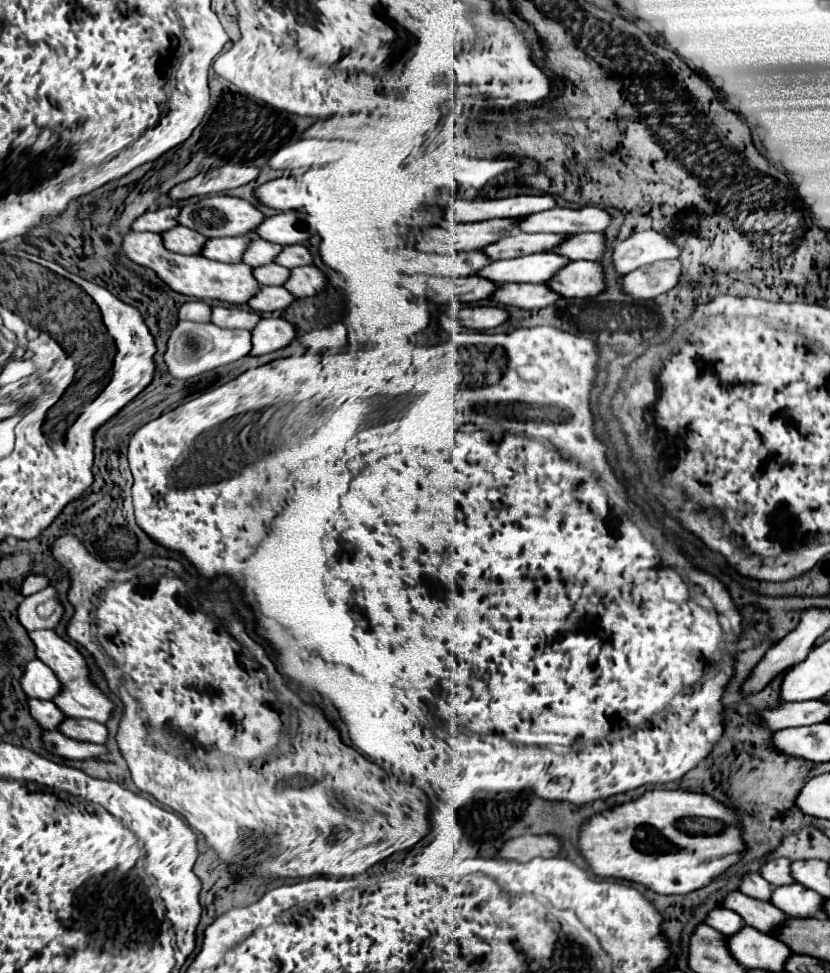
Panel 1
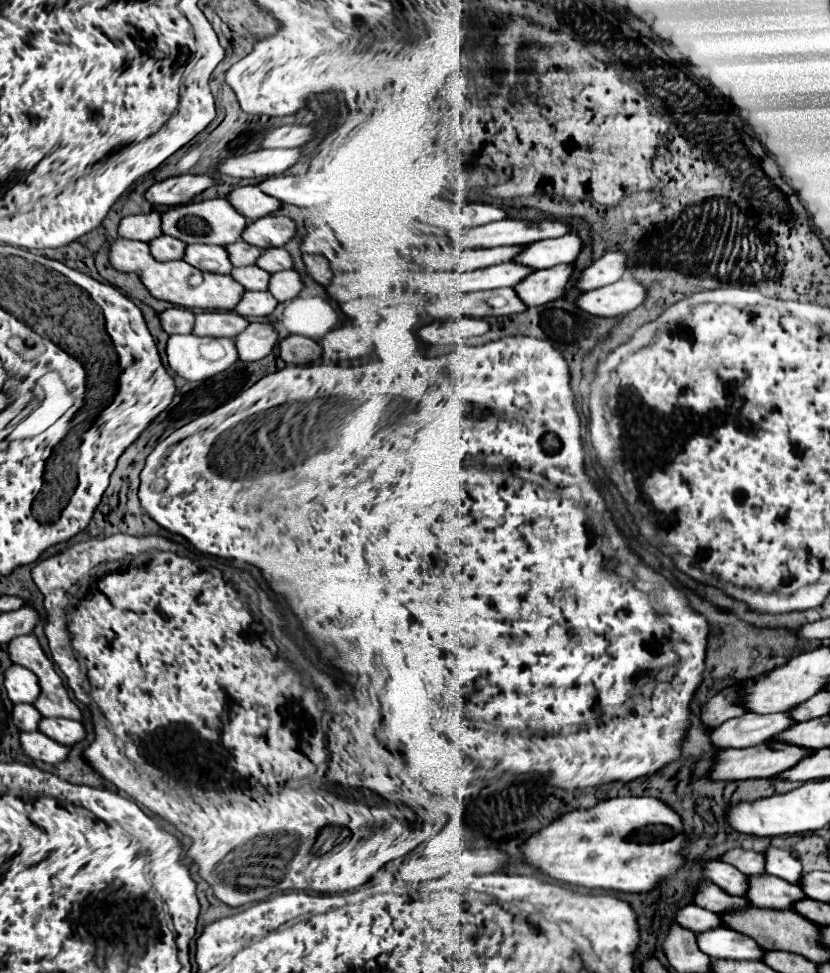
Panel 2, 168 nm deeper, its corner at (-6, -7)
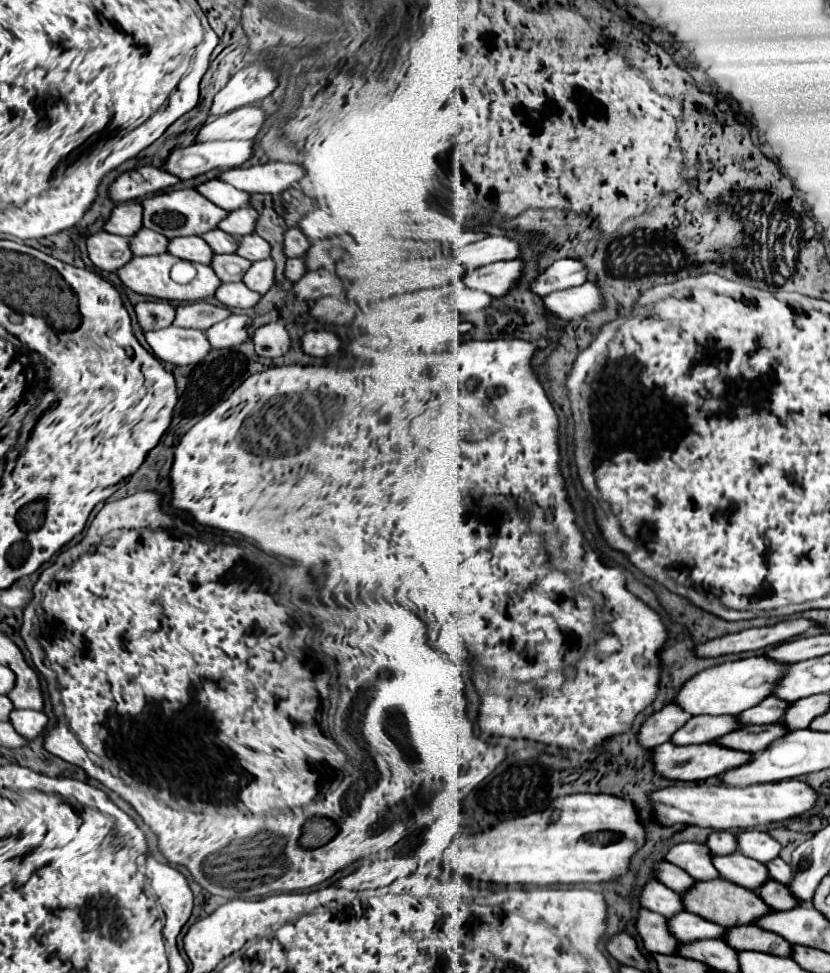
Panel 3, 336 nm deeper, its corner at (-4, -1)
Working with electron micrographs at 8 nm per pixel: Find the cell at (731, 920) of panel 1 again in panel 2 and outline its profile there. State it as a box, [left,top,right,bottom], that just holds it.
[674,904,722,932]

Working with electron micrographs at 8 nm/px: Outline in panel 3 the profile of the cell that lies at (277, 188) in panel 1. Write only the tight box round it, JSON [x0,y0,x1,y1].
[196,180,250,212]

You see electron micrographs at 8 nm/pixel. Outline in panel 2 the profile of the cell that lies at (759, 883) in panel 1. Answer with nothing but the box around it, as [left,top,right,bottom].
[702,860,748,896]

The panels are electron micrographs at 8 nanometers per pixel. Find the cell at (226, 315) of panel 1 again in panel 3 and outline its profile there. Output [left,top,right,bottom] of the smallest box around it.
[174,302,232,330]

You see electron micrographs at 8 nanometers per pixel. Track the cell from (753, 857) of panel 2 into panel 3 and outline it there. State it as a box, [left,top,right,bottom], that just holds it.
[706,832,738,856]

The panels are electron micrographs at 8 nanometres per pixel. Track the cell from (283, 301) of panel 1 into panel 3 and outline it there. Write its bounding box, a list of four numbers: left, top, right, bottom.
[214,282,262,308]

